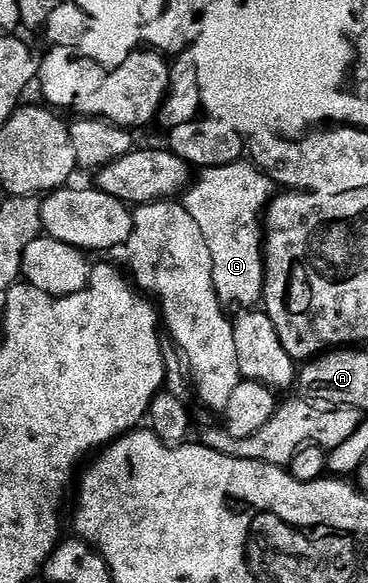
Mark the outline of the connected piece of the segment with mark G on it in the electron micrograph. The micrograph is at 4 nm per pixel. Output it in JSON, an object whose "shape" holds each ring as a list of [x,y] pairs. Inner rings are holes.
{"shape":[[[242,158],[231,165],[202,169],[182,193],[183,208],[201,226],[213,254],[213,286],[224,305],[255,306],[263,299],[265,228],[261,221],[276,192],[276,184]]]}

